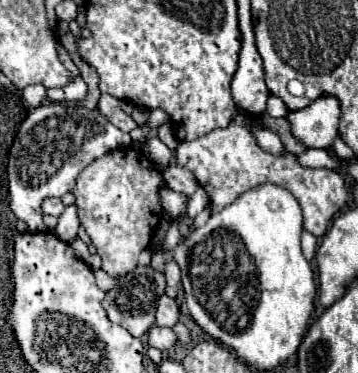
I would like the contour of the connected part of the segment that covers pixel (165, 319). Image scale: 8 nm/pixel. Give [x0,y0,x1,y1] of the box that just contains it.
[157,294,179,326]

